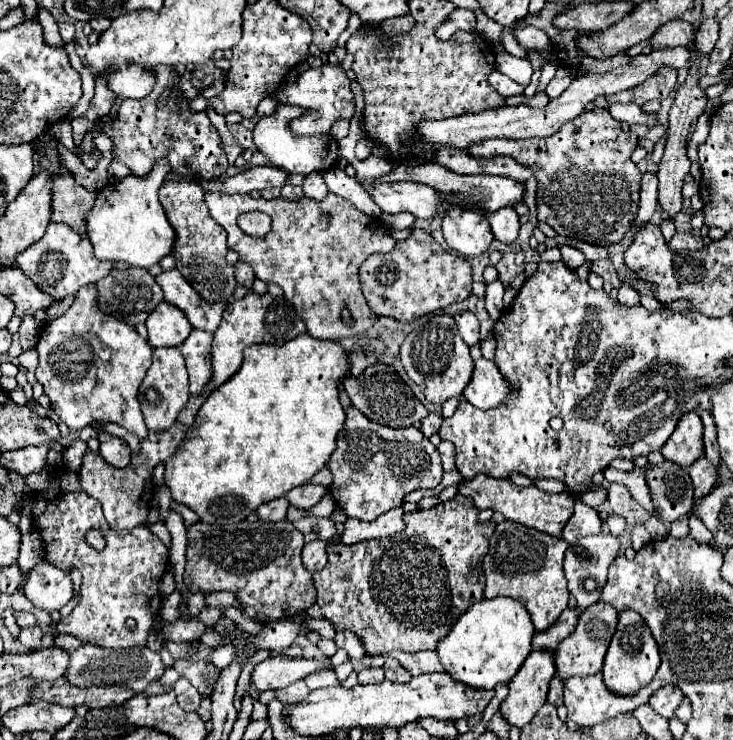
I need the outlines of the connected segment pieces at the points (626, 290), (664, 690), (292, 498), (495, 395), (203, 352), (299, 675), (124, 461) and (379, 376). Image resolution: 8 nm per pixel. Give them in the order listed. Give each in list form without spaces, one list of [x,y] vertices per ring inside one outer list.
[[[622,285],[622,287],[618,289],[618,301],[620,301],[622,305],[626,305],[626,307],[634,307],[634,305],[640,303],[640,301],[638,301],[638,293],[636,293],[630,285]]]
[[[666,685],[660,687],[658,691],[654,691],[654,695],[650,697],[650,707],[660,713],[664,719],[672,719],[674,717],[674,709],[680,705],[680,701],[684,699],[682,691],[674,685]]]
[[[306,483],[306,485],[300,485],[300,487],[292,489],[290,493],[286,493],[286,499],[290,501],[290,505],[308,511],[324,497],[324,493],[326,493],[326,489],[322,485]]]
[[[480,357],[474,367],[474,375],[470,385],[464,389],[464,397],[478,409],[494,409],[498,407],[506,395],[510,393],[508,381],[502,377],[494,361]]]
[[[192,329],[190,337],[180,345],[190,375],[190,393],[200,395],[210,379],[210,345],[212,333]]]
[[[338,649],[332,657],[330,663],[324,665],[320,661],[314,659],[288,659],[282,655],[276,657],[268,657],[266,661],[262,661],[254,673],[252,673],[252,683],[256,685],[258,691],[272,691],[272,689],[282,689],[288,687],[290,683],[298,681],[298,679],[306,679],[308,675],[322,671],[322,669],[334,669],[340,663],[348,661],[348,653],[344,649]]]
[[[100,433],[100,457],[112,467],[126,467],[130,463],[130,447],[124,439],[110,433]]]
[[[374,363],[362,371],[358,377],[346,377],[342,381],[342,387],[352,399],[352,405],[362,411],[368,419],[386,425],[386,427],[410,427],[420,425],[420,421],[428,415],[428,409],[416,399],[412,389],[400,379],[400,375],[386,363]]]

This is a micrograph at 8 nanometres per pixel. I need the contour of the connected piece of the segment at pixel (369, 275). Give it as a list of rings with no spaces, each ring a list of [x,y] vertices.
[[[412,229],[408,239],[396,243],[394,251],[370,255],[362,263],[360,283],[372,313],[396,321],[414,321],[416,317],[468,299],[472,295],[472,269],[464,257],[444,251],[430,233]]]

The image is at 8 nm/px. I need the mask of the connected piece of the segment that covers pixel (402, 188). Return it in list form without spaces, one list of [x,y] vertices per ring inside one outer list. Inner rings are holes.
[[[392,182],[392,183],[360,183],[374,203],[384,213],[402,213],[408,211],[414,217],[430,219],[436,211],[446,211],[448,205],[440,201],[440,195],[434,193],[428,185],[420,185],[414,182]]]

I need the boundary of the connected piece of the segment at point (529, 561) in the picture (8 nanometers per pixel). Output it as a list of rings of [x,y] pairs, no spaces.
[[[502,521],[500,525],[496,525],[496,531],[490,537],[490,549],[482,561],[486,577],[484,597],[510,597],[522,601],[532,617],[534,629],[546,631],[550,625],[554,625],[554,621],[568,605],[566,577],[562,571],[562,559],[566,549],[568,543],[564,539],[544,535],[514,521]]]

